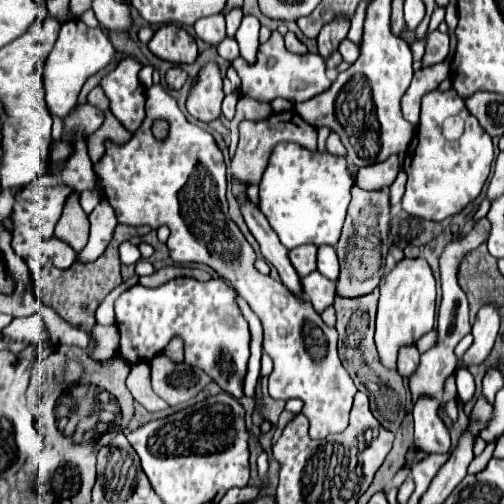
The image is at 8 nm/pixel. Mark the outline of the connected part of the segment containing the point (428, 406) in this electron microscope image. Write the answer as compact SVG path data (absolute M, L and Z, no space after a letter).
M419 396L413 408L415 444L417 444L417 450L427 450L427 454L451 450L449 430L437 416L439 404L441 400L435 396Z

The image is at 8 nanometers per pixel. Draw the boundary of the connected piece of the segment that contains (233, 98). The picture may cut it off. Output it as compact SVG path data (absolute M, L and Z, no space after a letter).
M233 92L233 94L225 96L225 100L223 100L223 116L225 116L227 120L231 120L231 118L235 116L237 100L239 100L239 94L237 94L237 92Z

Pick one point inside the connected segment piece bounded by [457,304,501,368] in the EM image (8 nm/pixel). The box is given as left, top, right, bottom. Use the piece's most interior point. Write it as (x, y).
(485, 329)

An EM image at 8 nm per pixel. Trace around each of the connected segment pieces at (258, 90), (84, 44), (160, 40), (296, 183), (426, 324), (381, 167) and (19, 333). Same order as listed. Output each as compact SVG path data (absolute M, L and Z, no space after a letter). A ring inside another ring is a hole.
M275 30L271 38L259 46L257 50L257 60L255 64L247 64L241 56L231 62L231 66L237 70L241 84L243 84L243 96L261 100L261 102L271 102L275 98L285 98L285 100L295 100L295 102L305 102L321 92L325 92L331 86L331 80L325 74L325 60L319 54L291 54L283 46L283 36Z
M81 20L63 22L59 38L57 38L53 50L49 52L47 60L43 62L43 70L41 70L49 110L59 118L63 114L69 114L71 106L77 104L77 96L79 96L83 84L87 82L87 78L91 78L93 74L97 74L99 70L103 70L105 66L109 66L113 62L119 64L125 58L129 58L129 54L117 52L101 26L89 28Z
M171 24L161 26L153 34L153 38L149 40L149 50L161 60L169 60L175 64L193 64L197 58L195 40L183 28L177 28L175 36L171 38Z
M279 142L259 182L259 208L277 232L281 244L289 250L303 244L335 246L351 200L351 186L353 178L345 156L319 150L311 152L293 142Z
M403 258L401 262L395 264L395 268L381 282L375 344L377 344L383 366L395 368L395 358L397 358L399 346L405 346L407 342L415 344L423 334L433 330L433 324L435 324L435 278L433 278L433 272L431 272L429 264L425 262L425 258Z
M397 156L387 158L387 162L375 164L375 166L365 166L363 170L357 172L355 184L363 190L383 190L393 184L393 180L399 174L401 160Z
M35 314L29 318L15 318L13 324L7 328L7 336L23 342L33 342L33 344L41 342L43 338L49 338L45 320L41 314Z

